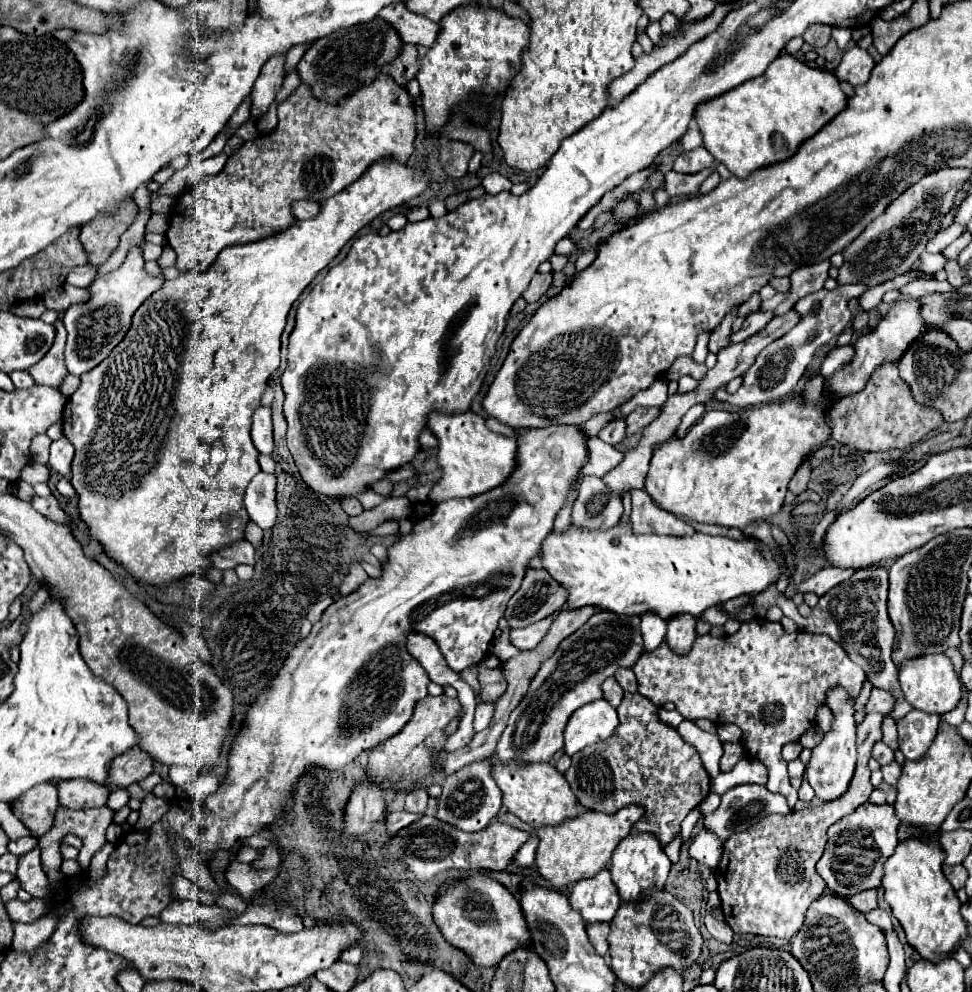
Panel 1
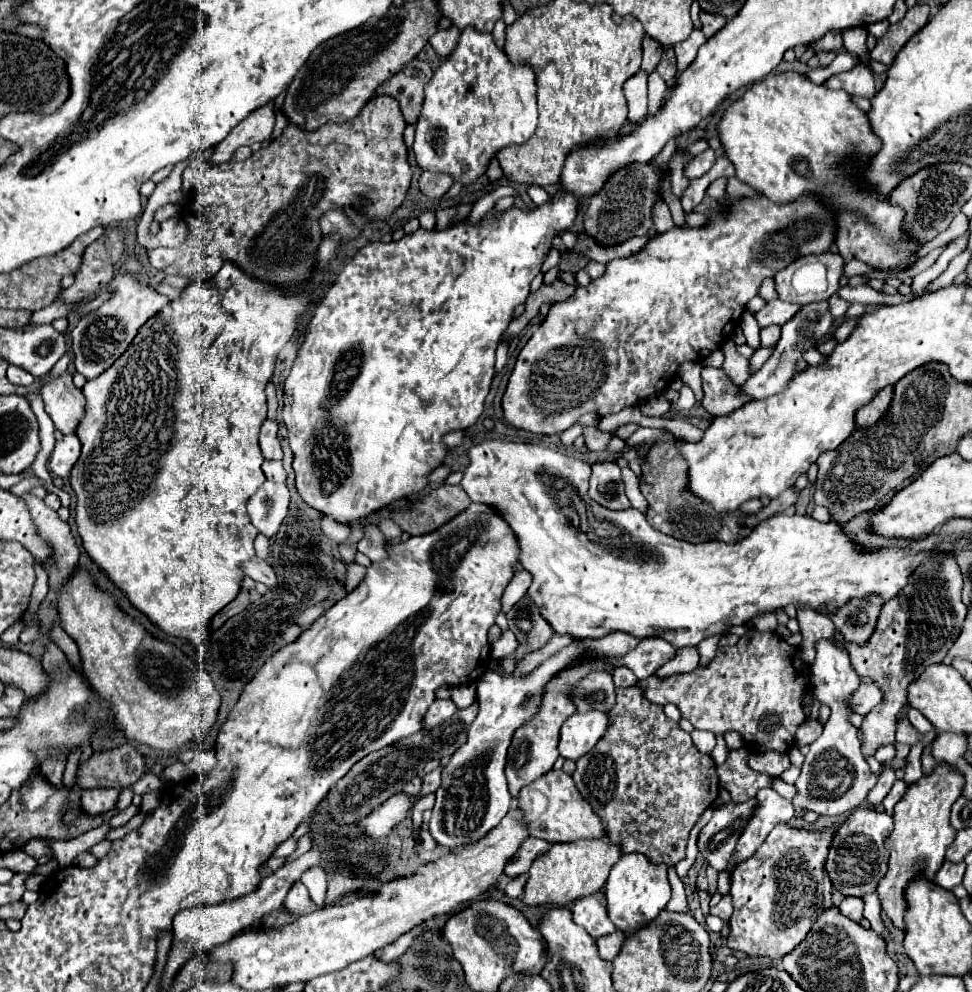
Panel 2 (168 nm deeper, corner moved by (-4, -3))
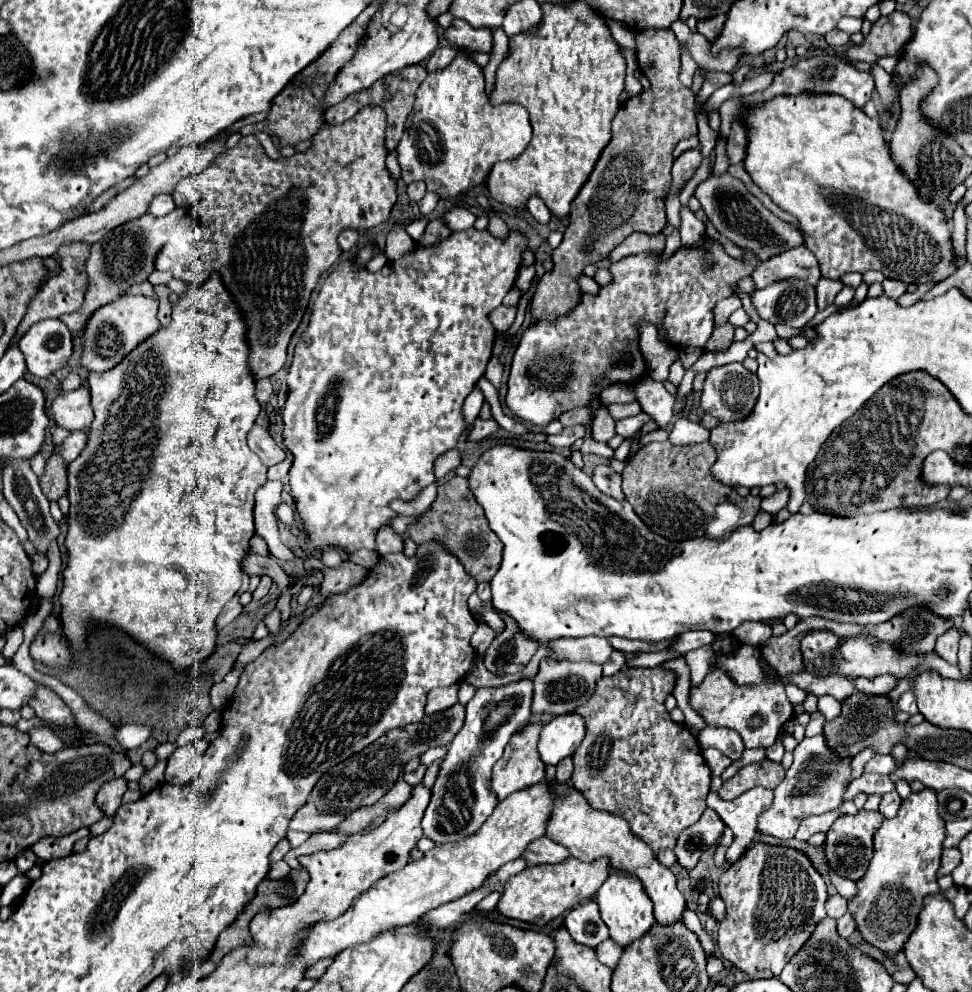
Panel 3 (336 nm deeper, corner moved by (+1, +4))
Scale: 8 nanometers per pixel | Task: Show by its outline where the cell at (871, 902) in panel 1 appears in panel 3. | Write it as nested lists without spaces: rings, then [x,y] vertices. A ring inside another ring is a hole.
[[[834,894],[834,896],[828,898],[826,912],[828,912],[830,918],[836,918],[838,920],[838,918],[842,918],[846,914],[846,910],[848,910],[848,900],[846,898],[842,898],[840,894]]]

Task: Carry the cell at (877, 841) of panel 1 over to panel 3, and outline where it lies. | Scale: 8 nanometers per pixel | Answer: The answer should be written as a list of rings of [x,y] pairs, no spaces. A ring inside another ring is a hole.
[[[860,810],[858,814],[854,816],[840,816],[832,828],[828,830],[826,834],[826,842],[824,842],[824,848],[826,848],[826,858],[828,858],[828,864],[830,868],[842,876],[842,878],[848,878],[848,880],[860,880],[872,860],[872,852],[874,852],[874,842],[872,842],[872,836],[874,832],[882,826],[884,822],[884,816],[878,814],[878,812],[868,812],[868,810]]]

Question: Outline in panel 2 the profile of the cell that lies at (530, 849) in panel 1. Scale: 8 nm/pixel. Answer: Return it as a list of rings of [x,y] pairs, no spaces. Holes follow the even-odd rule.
[[[519,875],[519,877],[515,877],[513,881],[509,881],[509,883],[505,885],[505,889],[503,889],[505,897],[509,897],[509,899],[521,897],[521,893],[523,893],[523,885],[525,885],[525,879],[527,879],[527,875]]]

